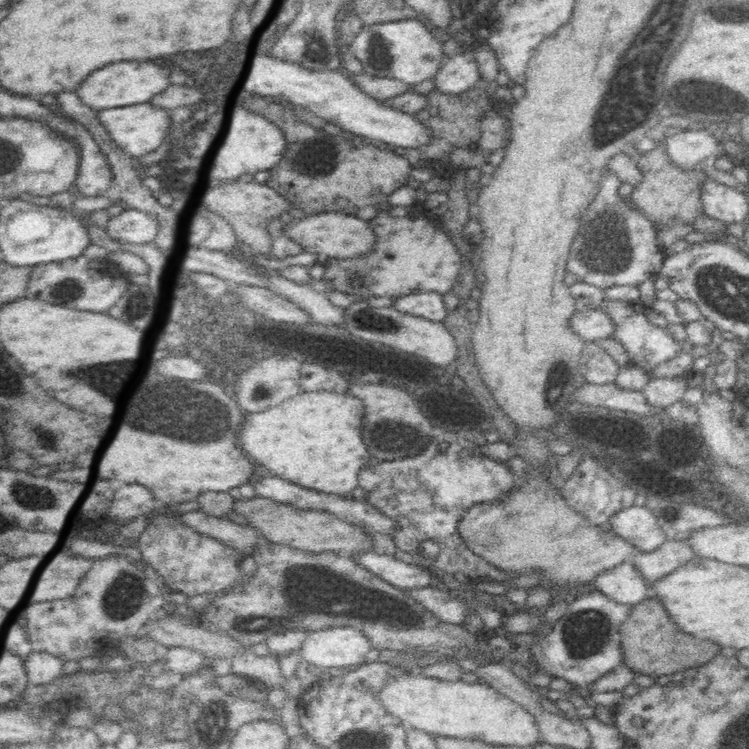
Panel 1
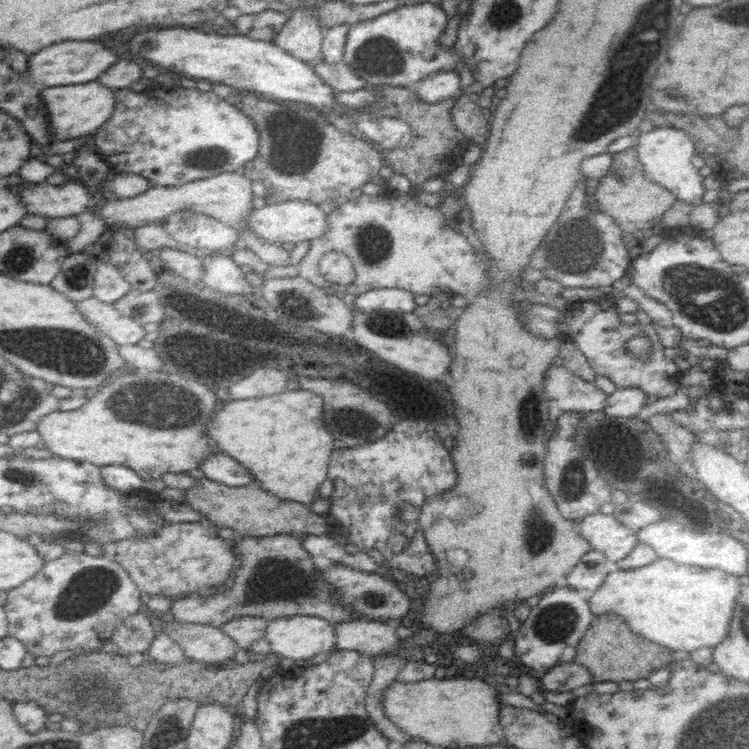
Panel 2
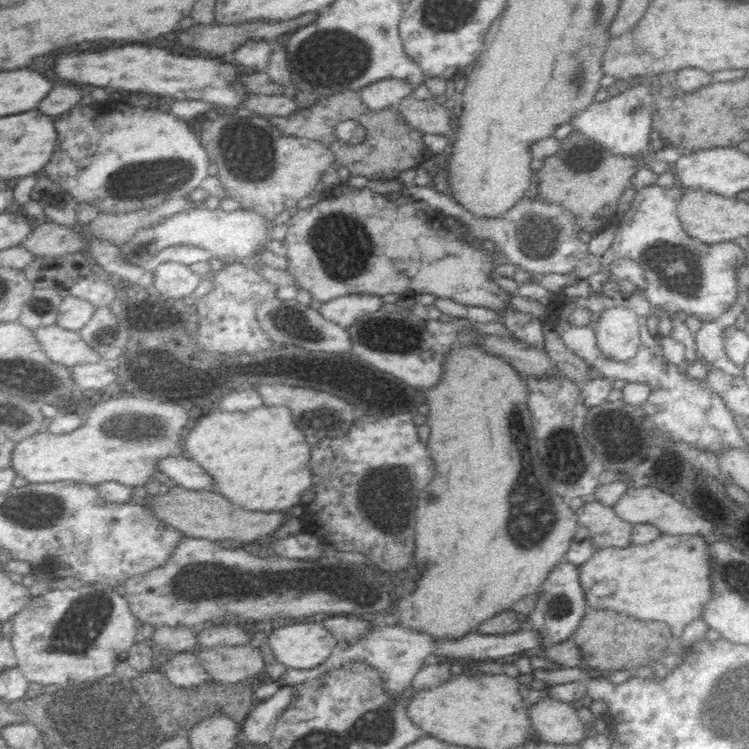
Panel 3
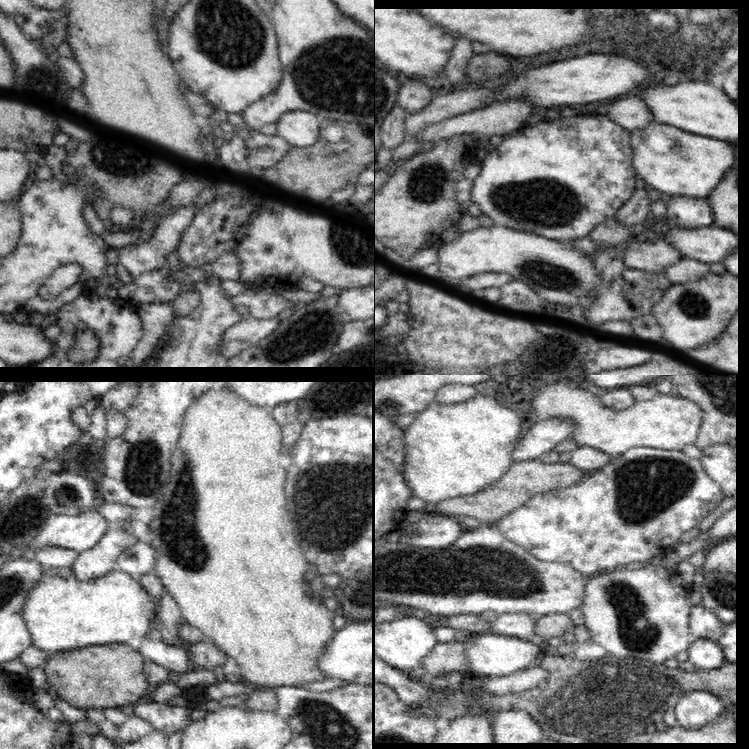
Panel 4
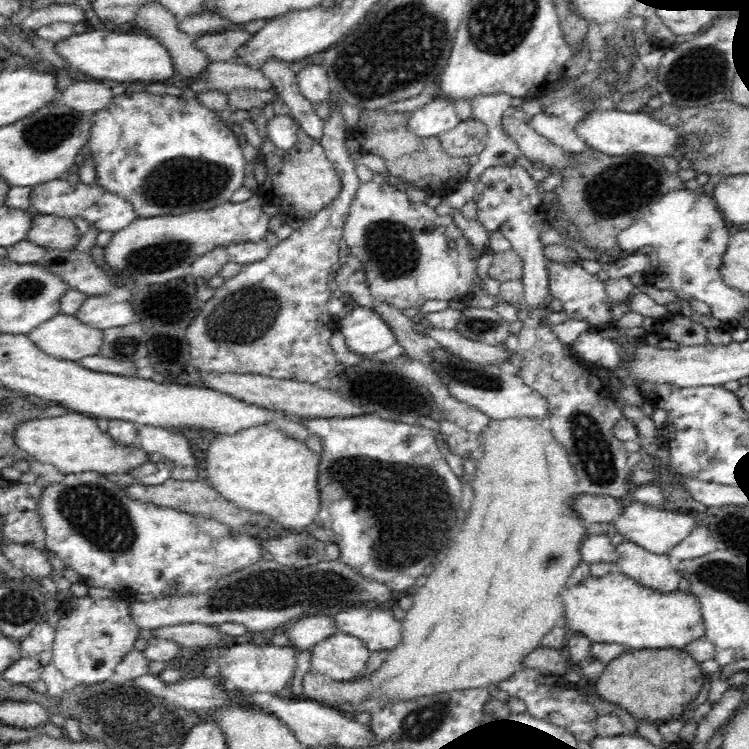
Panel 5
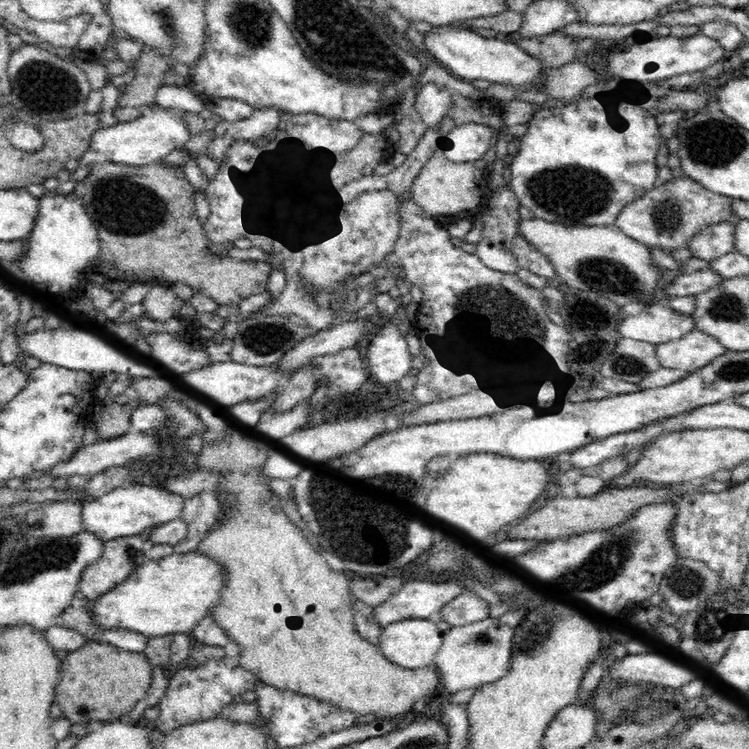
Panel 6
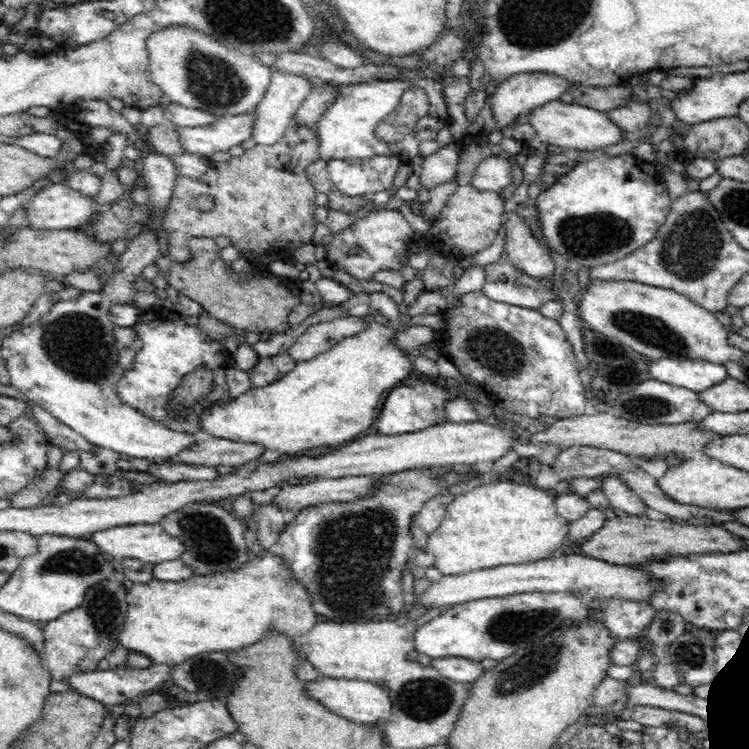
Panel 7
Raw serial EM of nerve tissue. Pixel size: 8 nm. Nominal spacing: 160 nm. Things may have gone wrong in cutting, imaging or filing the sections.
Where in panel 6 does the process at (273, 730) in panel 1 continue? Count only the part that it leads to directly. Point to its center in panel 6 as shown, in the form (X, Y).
(572, 727)

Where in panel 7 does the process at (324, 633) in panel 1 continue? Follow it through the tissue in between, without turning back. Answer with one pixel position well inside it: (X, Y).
(362, 702)

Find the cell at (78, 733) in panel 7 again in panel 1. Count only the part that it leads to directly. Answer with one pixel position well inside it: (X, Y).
(652, 645)

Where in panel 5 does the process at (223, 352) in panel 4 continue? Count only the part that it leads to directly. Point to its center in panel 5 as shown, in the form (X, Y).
(459, 346)

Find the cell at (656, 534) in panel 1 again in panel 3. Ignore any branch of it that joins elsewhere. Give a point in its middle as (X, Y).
(608, 531)

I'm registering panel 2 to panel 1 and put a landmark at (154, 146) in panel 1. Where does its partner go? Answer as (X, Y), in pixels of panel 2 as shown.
(117, 121)

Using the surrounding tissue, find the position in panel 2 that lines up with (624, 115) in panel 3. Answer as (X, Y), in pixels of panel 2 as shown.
(663, 138)

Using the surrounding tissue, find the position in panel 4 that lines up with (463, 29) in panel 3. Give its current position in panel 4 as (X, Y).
(209, 58)

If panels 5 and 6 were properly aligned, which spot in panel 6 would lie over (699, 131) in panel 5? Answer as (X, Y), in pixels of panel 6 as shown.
(40, 145)

